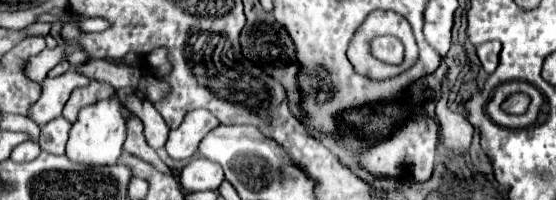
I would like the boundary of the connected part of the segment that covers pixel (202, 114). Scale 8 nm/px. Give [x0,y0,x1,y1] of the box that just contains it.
[166,110,220,160]

